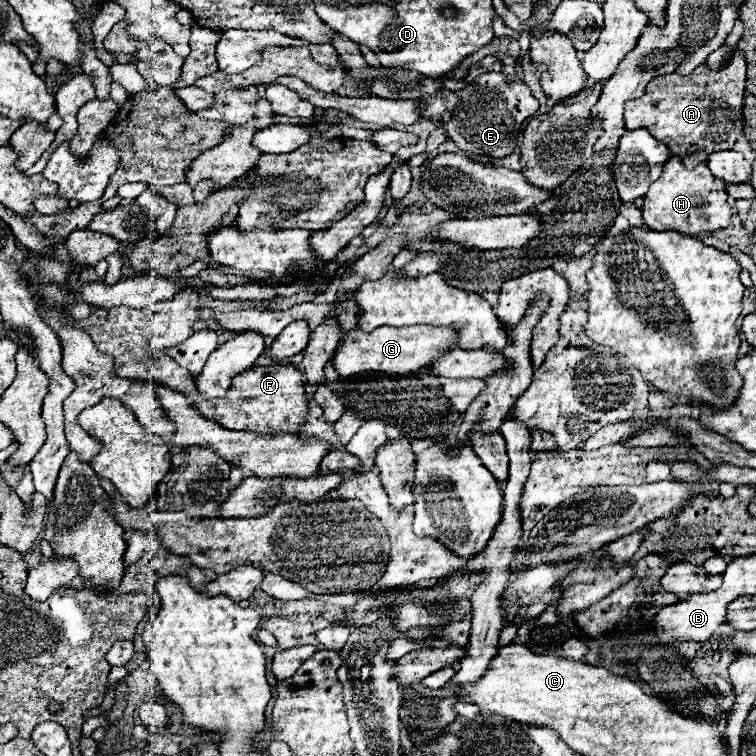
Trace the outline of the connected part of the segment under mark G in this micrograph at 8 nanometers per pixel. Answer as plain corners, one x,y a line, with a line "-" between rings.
408,325
408,327
376,327
372,333
362,333
360,329
344,335
342,345
334,353
334,367
340,377
354,377
364,371
382,371
390,375
418,373
428,367
428,361
440,353
440,349
456,349
458,331
452,327
432,327
432,325

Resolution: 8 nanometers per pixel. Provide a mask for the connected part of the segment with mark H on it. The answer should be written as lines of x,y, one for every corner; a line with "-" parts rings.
670,157
664,163
660,179
652,183
652,189
644,195
642,207
644,221
654,231
680,231
688,235
706,235
722,229
730,223
732,207
728,205
728,193
724,181
708,173
708,165
700,163
694,169
686,169
680,157

